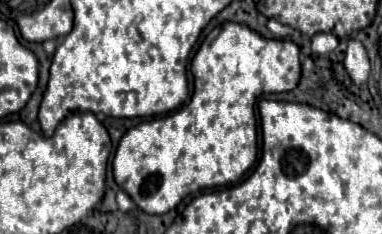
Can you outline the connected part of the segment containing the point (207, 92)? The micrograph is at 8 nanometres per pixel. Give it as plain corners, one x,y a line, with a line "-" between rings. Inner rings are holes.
225,22
217,26
199,46
193,62
193,96
177,112
153,117
149,122
131,128
119,142
113,158
113,176
117,184
147,214
165,214
173,210
185,196
205,188
237,184
257,160
255,102
262,94
293,90
301,80
299,46
283,38
263,38
245,24

